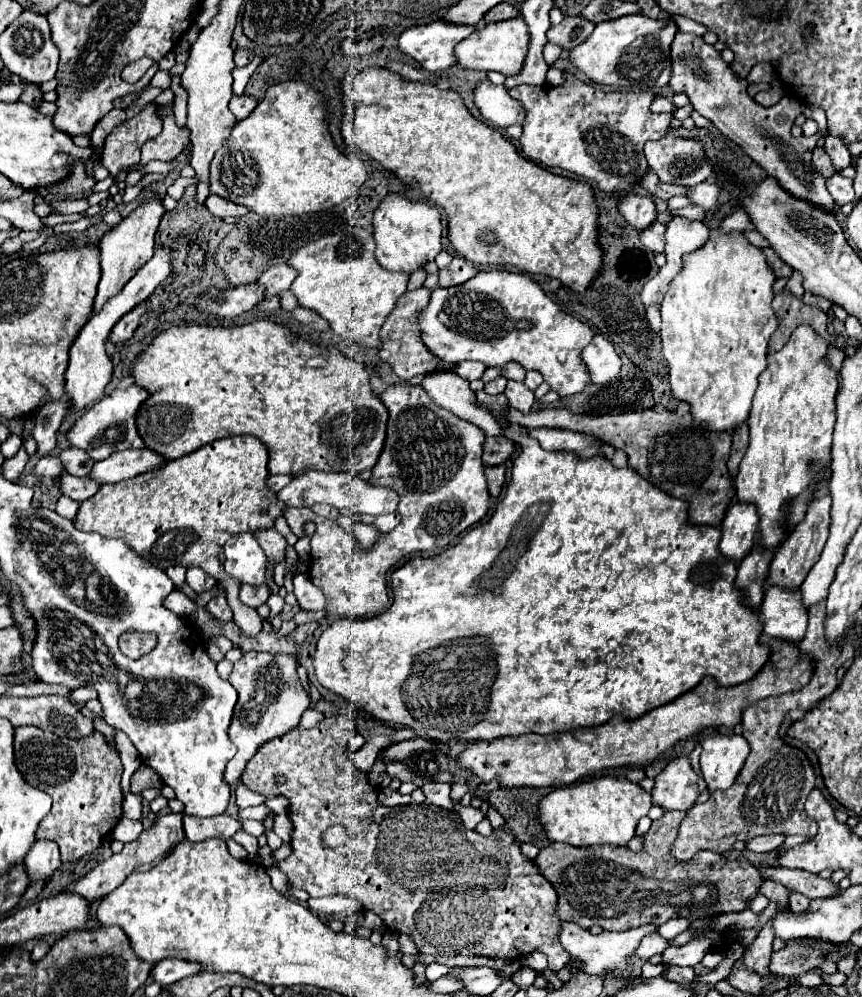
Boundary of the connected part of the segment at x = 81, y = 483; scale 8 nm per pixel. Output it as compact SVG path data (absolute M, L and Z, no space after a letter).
M69 473L61 477L61 493L79 503L93 497L99 491L99 487L101 485L91 477L73 477Z

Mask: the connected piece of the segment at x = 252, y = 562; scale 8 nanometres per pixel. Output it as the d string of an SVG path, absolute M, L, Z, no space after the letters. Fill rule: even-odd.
M241 533L225 543L225 571L241 583L265 583L267 557L255 535Z

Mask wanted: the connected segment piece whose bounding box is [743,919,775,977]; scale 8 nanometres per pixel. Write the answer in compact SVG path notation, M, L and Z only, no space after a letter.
M771 919L769 923L759 931L759 937L745 947L745 953L743 953L743 963L747 969L759 973L761 977L769 975L769 961L771 961L771 943L775 939L775 933L773 933L773 927L771 927Z

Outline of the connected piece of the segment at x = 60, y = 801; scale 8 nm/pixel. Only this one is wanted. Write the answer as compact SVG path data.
M17 727L15 763L27 783L53 797L51 811L39 823L37 839L53 839L61 849L63 861L77 861L95 851L103 837L119 823L123 803L119 781L123 765L101 733L73 741L51 735L39 727Z

